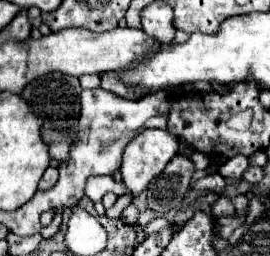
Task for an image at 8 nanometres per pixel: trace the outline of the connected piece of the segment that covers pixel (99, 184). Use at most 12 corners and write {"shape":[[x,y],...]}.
{"shape":[[112,176],[90,178],[84,188],[94,204],[106,192],[118,196],[126,194],[122,182],[114,182]]}

